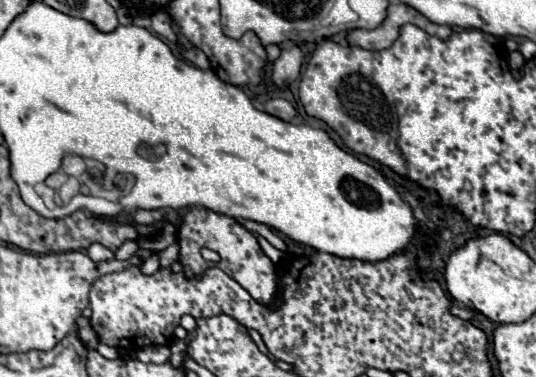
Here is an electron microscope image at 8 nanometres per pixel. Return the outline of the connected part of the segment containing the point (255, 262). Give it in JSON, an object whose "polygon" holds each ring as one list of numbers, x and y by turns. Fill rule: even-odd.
{"polygon":[[194,206,186,212,182,218,182,224,178,228,178,244,180,244,180,262,184,266,184,274,188,278,194,278,196,274,204,272,208,266,218,266,228,276,232,276,240,286,244,286,254,300,260,300,262,304,272,302,272,296,276,296,276,268,274,262,262,252,256,236,248,232,242,224,238,224,234,218,216,214,208,208],[210,248,220,254,220,262,208,262,202,258,200,250]]}

